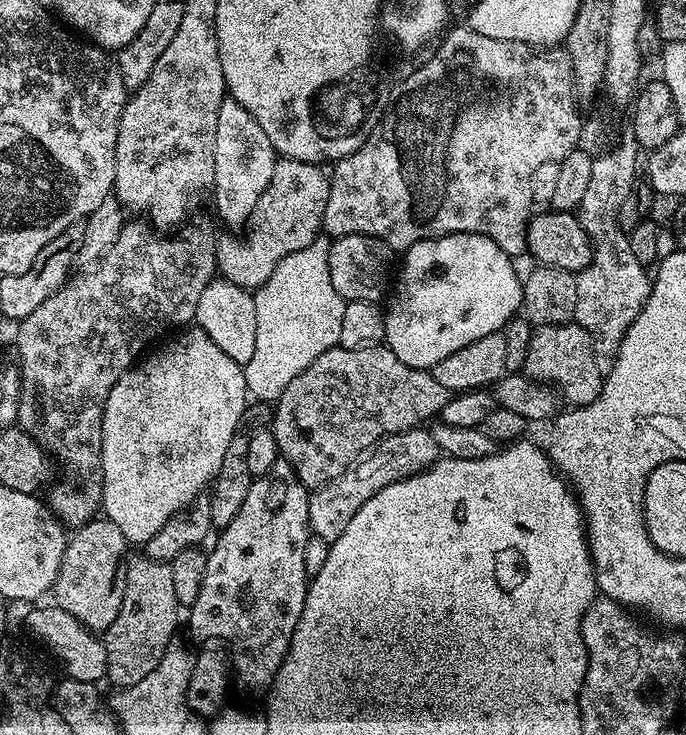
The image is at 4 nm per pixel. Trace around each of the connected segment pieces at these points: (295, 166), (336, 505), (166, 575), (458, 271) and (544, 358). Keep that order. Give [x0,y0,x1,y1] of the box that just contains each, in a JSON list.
[[216,159,332,290],[308,427,441,542],[102,554,182,689],[384,232,524,370],[523,322,604,408]]

